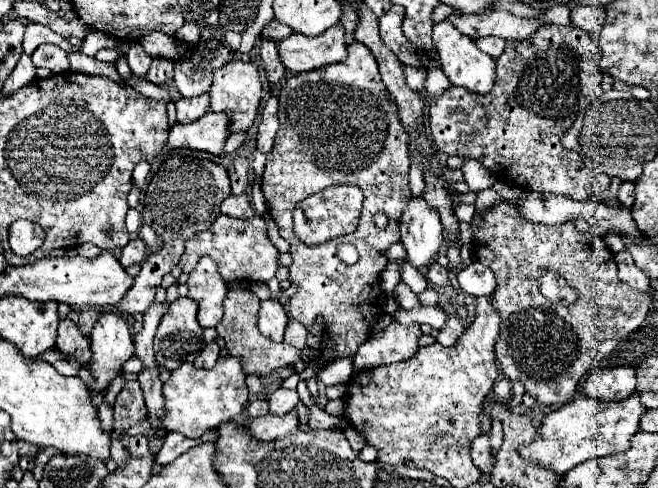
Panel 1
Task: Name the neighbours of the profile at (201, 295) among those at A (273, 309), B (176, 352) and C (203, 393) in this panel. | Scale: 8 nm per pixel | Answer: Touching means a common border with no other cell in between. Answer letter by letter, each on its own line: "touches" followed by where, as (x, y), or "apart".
A: apart
B: touches (197, 311)
C: apart

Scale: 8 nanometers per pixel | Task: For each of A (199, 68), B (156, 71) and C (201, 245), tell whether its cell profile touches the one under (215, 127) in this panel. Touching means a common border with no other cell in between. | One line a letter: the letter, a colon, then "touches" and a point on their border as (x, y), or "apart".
A: apart
B: apart
C: apart

